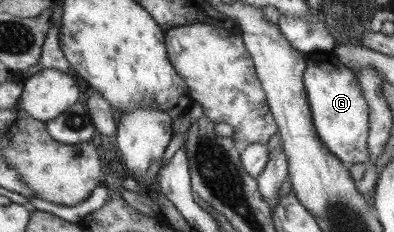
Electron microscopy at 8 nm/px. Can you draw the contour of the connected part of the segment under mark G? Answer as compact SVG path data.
M323 51L307 54L303 80L314 127L323 144L346 166L367 164L370 160L367 146L370 108L355 72L339 61L333 52Z

